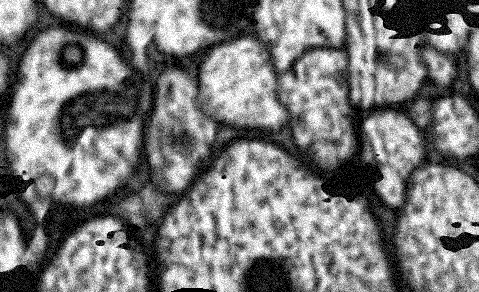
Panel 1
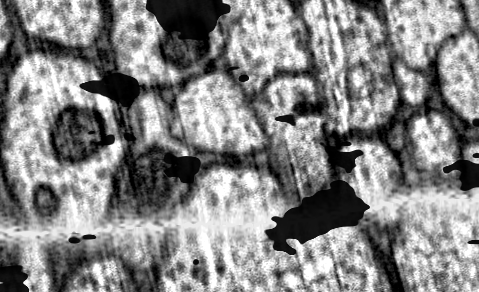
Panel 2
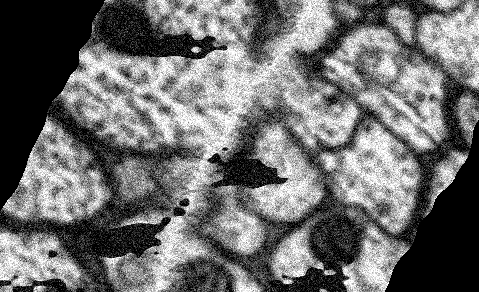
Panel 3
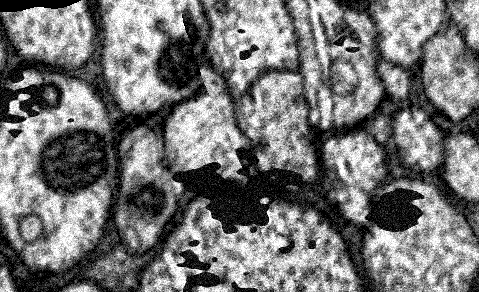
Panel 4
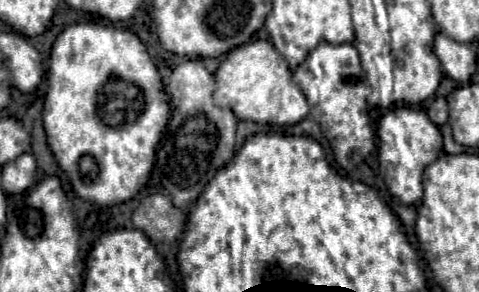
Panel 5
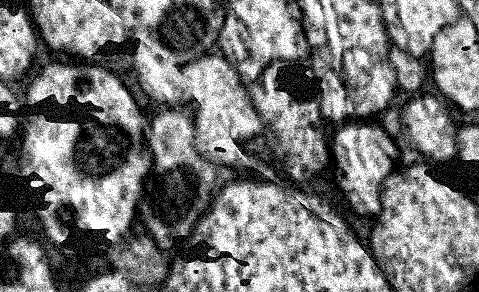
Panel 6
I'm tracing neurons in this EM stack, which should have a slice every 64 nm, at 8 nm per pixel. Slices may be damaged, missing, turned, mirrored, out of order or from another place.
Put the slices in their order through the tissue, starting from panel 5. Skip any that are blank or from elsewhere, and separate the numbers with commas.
5, 2, 6, 3, 4, 1

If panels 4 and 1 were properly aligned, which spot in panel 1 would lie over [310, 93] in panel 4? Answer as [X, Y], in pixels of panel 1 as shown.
[353, 72]

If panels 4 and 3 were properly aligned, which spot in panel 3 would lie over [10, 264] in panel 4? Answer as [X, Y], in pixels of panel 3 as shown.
[89, 273]

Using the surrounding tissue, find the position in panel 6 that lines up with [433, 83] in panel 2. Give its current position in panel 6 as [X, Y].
[428, 69]

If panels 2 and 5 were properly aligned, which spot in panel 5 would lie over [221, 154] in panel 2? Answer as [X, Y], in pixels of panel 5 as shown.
[263, 125]

